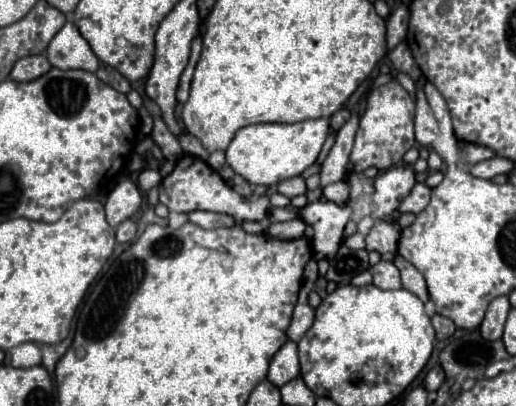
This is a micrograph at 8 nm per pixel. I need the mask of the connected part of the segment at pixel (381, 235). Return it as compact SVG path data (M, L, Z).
M376 221L372 231L366 237L366 249L368 251L378 251L378 253L388 253L398 249L398 239L400 239L400 225L394 221Z

